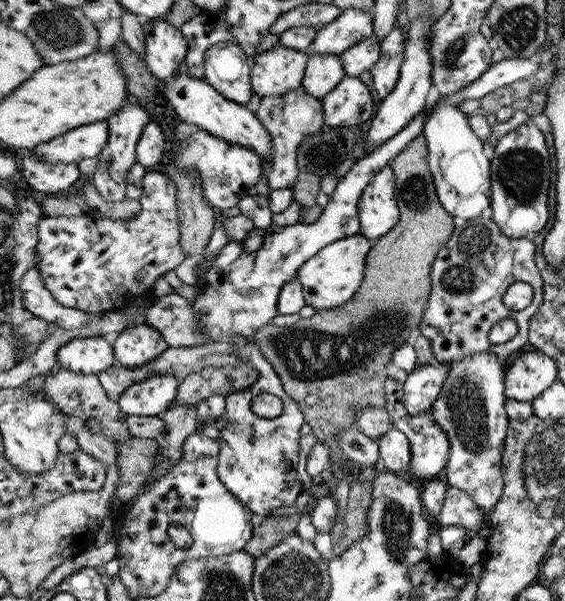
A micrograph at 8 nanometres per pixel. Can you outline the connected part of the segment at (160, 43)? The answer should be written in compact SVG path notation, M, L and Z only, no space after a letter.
M161 16L144 20L142 27L146 37L146 64L151 74L159 82L164 82L173 77L173 67L175 71L179 69L190 49L189 42L185 41L185 34L179 27L167 23Z

